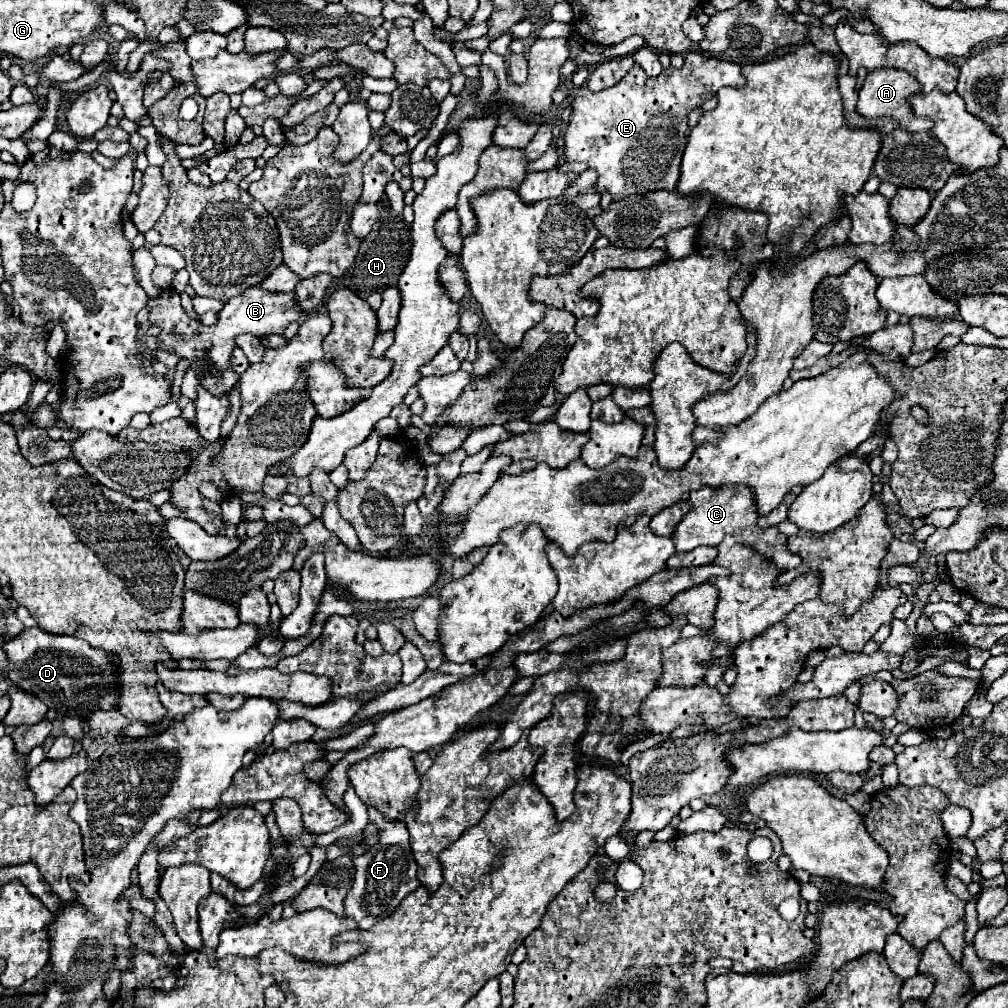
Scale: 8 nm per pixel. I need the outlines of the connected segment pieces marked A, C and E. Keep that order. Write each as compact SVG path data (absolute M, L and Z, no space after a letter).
M878 69L874 73L868 73L868 77L864 81L864 87L858 91L856 111L866 119L890 117L898 123L900 129L904 129L908 133L928 131L930 119L920 119L920 117L912 115L912 109L910 109L910 103L908 103L908 97L916 95L918 89L920 89L920 83L916 83L916 79L912 79L904 71L900 71L900 69Z
M700 487L698 491L690 491L692 509L682 517L672 533L672 541L676 551L688 551L698 545L706 545L706 539L722 539L724 535L732 535L738 543L748 545L756 553L764 555L780 573L794 569L800 565L800 557L790 553L786 547L786 535L782 535L776 527L768 527L760 531L756 527L756 507L752 503L752 495L744 487L722 487L722 491L712 491L710 487Z
M690 53L686 55L686 63L682 69L674 69L674 67L668 67L668 69L662 69L662 73L658 77L648 77L644 73L644 69L640 65L634 65L614 87L610 89L604 89L604 91L598 91L598 93L592 93L588 91L586 87L580 87L570 103L572 107L572 115L570 115L570 123L566 127L566 133L564 133L564 159L566 161L582 161L588 165L588 169L594 169L598 173L598 179L594 183L594 189L598 193L604 193L608 191L612 195L612 201L620 201L628 195L642 195L642 193L648 193L648 191L658 191L658 189L664 189L664 191L672 191L678 183L678 177L680 177L680 159L682 159L682 151L684 151L684 143L686 143L686 135L688 135L688 113L696 107L700 107L704 101L708 101L710 97L714 97L718 93L718 89L730 85L730 87L744 87L746 79L742 75L742 67L738 63L730 63L730 61L724 61L724 59L716 59L716 57L706 57L706 55L700 55L700 53Z

